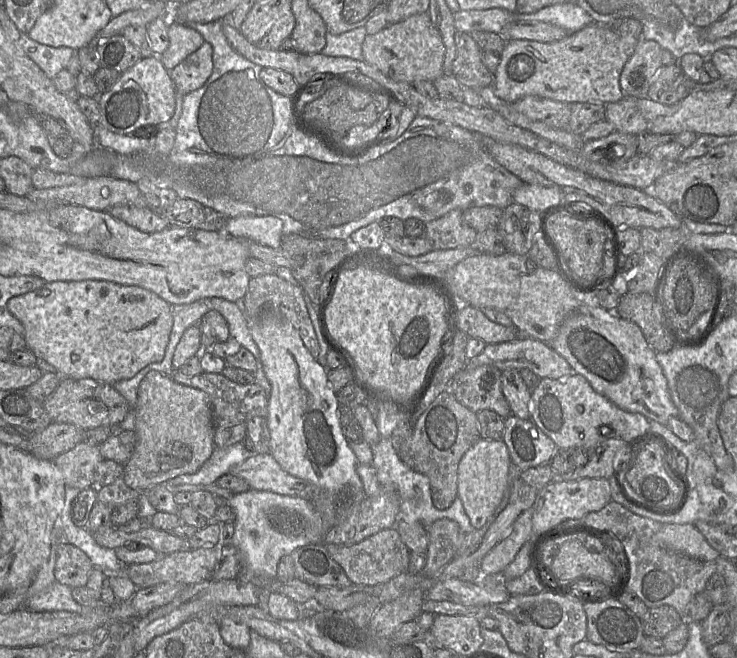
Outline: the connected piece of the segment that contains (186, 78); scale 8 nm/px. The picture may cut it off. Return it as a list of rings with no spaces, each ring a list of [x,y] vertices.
[[[204,41],[198,50],[170,71],[176,92],[187,95],[204,85],[213,71],[212,54],[211,44]]]

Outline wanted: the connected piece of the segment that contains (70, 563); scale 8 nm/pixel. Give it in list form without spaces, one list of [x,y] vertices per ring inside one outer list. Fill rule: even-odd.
[[[67,542],[58,546],[54,570],[56,581],[71,588],[86,586],[93,568],[89,557],[76,546]]]

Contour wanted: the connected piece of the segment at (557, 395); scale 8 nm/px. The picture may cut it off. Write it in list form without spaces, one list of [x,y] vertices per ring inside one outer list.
[[[578,373],[559,379],[542,378],[531,393],[530,416],[559,449],[581,447],[596,450],[606,439],[601,434],[601,427],[608,427],[610,433],[626,442],[658,436],[656,432],[651,431],[648,418],[640,413],[620,409],[597,393],[588,380]]]

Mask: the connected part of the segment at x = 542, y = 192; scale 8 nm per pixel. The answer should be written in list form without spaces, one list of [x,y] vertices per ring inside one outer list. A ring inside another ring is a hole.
[[[523,183],[513,193],[515,203],[539,213],[539,220],[562,201],[558,188]]]

